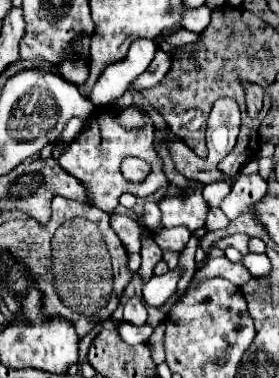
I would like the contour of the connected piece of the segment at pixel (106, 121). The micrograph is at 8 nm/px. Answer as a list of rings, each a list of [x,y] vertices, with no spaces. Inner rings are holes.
[[[104,108],[104,110],[100,110],[100,112],[94,112],[94,114],[90,116],[90,126],[88,126],[88,130],[84,132],[84,136],[76,138],[76,140],[66,148],[66,152],[60,156],[60,160],[58,160],[58,164],[60,164],[68,174],[72,174],[76,180],[80,180],[80,184],[86,188],[88,200],[90,200],[96,208],[100,208],[100,210],[104,210],[104,212],[108,212],[108,214],[112,214],[114,208],[118,206],[120,194],[130,192],[130,194],[134,194],[134,196],[146,198],[146,196],[154,194],[158,188],[162,188],[162,186],[168,184],[168,180],[166,180],[166,176],[164,176],[164,172],[162,172],[162,166],[160,166],[160,162],[158,162],[158,158],[156,158],[156,150],[154,150],[156,138],[154,138],[154,128],[152,128],[150,118],[148,118],[148,124],[146,124],[144,130],[140,130],[140,132],[128,132],[128,130],[124,130],[124,128],[118,124],[116,116],[118,116],[118,114],[112,112],[112,108]],[[124,156],[138,156],[138,158],[144,158],[146,162],[152,164],[152,172],[148,174],[148,178],[146,178],[142,184],[132,184],[132,182],[128,182],[128,180],[122,176],[122,172],[120,172],[120,162],[122,162]]]

